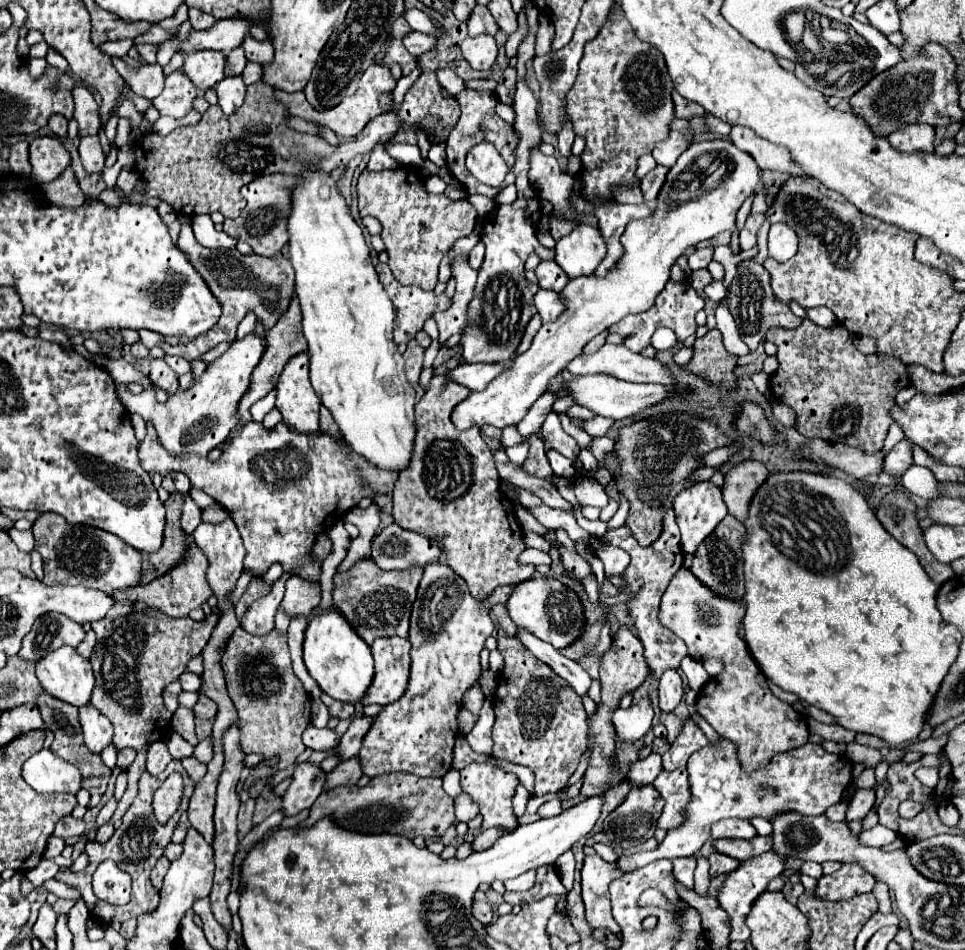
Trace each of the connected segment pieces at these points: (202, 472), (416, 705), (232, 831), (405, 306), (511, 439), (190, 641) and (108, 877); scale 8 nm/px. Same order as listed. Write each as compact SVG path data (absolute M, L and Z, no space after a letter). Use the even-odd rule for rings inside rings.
M249 421L249 425L243 425L237 433L231 433L219 461L207 461L205 457L197 457L197 455L191 455L189 461L183 461L187 453L181 457L173 457L171 453L165 453L165 447L161 447L159 439L157 437L153 439L151 435L153 433L147 433L137 447L141 467L151 475L159 473L161 477L167 477L171 473L185 473L193 487L203 489L221 507L225 507L227 513L235 519L235 525L241 533L247 551L243 569L251 571L253 577L263 577L273 563L281 563L287 573L317 583L321 575L321 561L313 557L313 545L317 537L321 537L335 523L339 523L343 515L353 507L357 507L357 503L363 497L373 499L375 493L391 495L397 481L395 471L381 471L375 465L363 461L363 457L349 451L349 445L343 439L335 441L325 433L317 433L309 437L299 435L289 431L285 423L279 423L273 429L265 429L263 423Z
M431 561L425 565L411 613L411 677L405 695L385 705L373 719L361 751L361 771L375 777L389 771L413 773L419 777L445 777L453 763L453 743L457 737L457 713L463 693L481 677L479 651L495 625L489 611L495 603L505 603L513 587L497 587L487 603L477 603L465 581L445 565Z
M237 723L227 729L223 737L225 747L225 767L221 773L221 781L217 787L217 805L215 805L215 837L213 837L213 855L215 855L215 877L213 877L213 889L209 893L211 907L215 913L215 919L229 931L231 929L231 911L227 907L227 895L231 891L231 879L233 879L233 857L237 853L237 809L239 809L239 795L237 785L241 781L243 771L243 753L239 749L239 727Z
M379 263L377 265L377 275L379 281L383 283L385 291L389 293L389 299L393 301L395 307L395 343L409 343L415 339L415 333L423 329L423 323L435 313L435 311L445 311L451 305L451 297L445 293L435 295L433 291L423 291L421 287L407 287L401 285L389 265Z
M505 427L503 433L501 433L501 445L507 449L507 447L513 447L513 445L519 445L521 443L521 435L517 433L515 427Z
M129 613L111 621L103 617L101 621L93 621L91 629L97 633L97 645L91 655L91 665L95 673L95 691L91 697L91 705L97 707L115 727L113 745L117 749L131 747L137 751L135 763L129 765L129 785L125 795L121 797L113 821L121 821L125 811L129 809L131 801L137 795L137 783L141 773L145 771L145 757L147 749L153 739L149 739L157 729L163 727L163 733L171 731L171 717L173 713L163 705L163 689L177 681L179 675L187 669L187 661L193 659L203 651L207 645L213 627L217 625L219 615L211 613L205 621L195 623L194 620L173 619L161 617L161 621L149 621L149 617L137 617L137 613ZM153 653L153 655L143 655Z
M103 861L93 873L93 891L111 905L125 905L131 895L131 881L113 861Z

